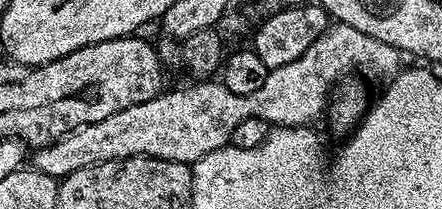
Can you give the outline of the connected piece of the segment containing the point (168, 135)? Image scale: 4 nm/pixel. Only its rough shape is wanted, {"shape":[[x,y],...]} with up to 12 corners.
{"shape":[[338,22],[238,96],[164,90],[34,149],[56,178],[152,156],[190,166],[237,126],[314,125],[358,64],[382,82],[399,49]]}

